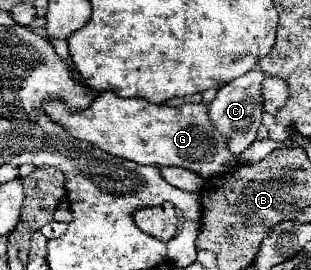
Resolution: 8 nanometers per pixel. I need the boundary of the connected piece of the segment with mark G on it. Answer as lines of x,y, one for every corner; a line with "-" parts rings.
103,92
99,94
93,104
77,114
69,114
69,110
59,102
45,102
45,112
59,122
73,138
77,140
85,140
91,142
95,146
99,146
101,150
109,152
111,156
117,158
127,158
133,160
137,164
151,164
151,166
179,166
179,168
187,168
203,178
211,178
221,174
227,166
235,164
237,158
233,154
229,154
229,148
225,146
225,138
223,134
217,134
217,128
213,126
209,112
207,112
207,104
183,104
177,108
169,108
169,106
159,106
159,104
151,104
145,98
121,98
113,92

